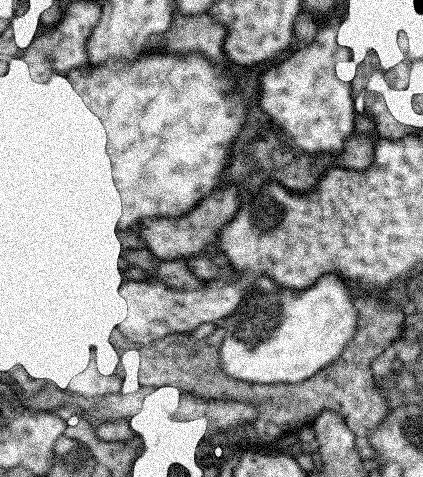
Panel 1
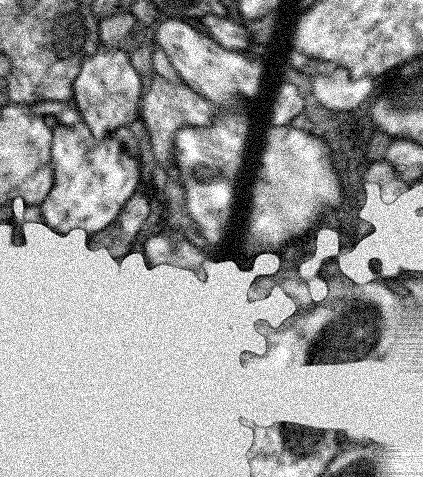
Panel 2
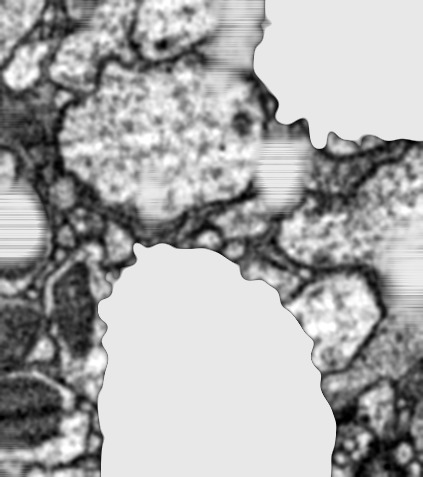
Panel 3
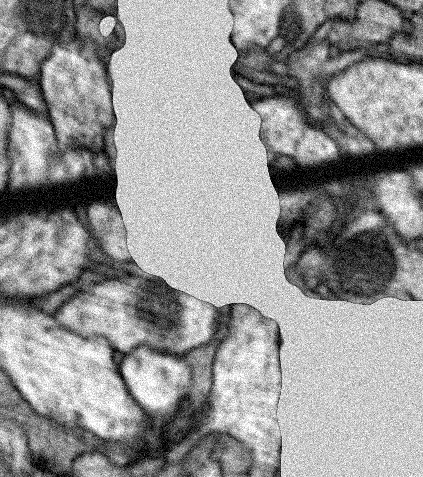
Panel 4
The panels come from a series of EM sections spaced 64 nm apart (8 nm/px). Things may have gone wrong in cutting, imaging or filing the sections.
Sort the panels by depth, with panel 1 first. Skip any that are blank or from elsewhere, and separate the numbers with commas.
1, 3, 4, 2

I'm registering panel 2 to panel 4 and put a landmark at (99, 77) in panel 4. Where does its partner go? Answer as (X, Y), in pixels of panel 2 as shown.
(124, 63)

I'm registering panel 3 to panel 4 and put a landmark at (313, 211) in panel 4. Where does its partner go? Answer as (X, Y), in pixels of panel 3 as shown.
(70, 194)

